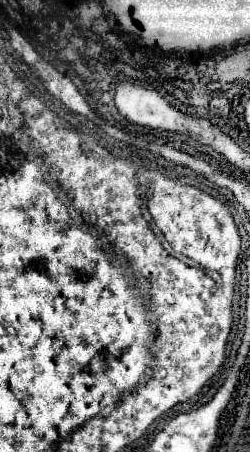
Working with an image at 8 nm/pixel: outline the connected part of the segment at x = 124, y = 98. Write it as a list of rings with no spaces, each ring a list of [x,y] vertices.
[[[120,83],[116,87],[116,107],[128,121],[132,121],[136,125],[144,125],[144,127],[150,127],[150,129],[178,131],[178,133],[196,137],[204,145],[214,147],[214,125],[206,117],[186,115],[186,113],[174,109],[158,91],[154,91],[150,87],[144,87],[140,83]]]

